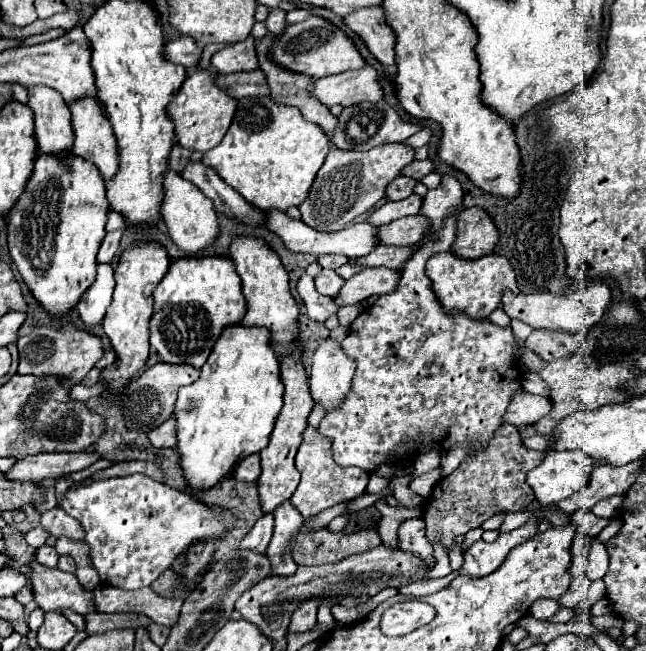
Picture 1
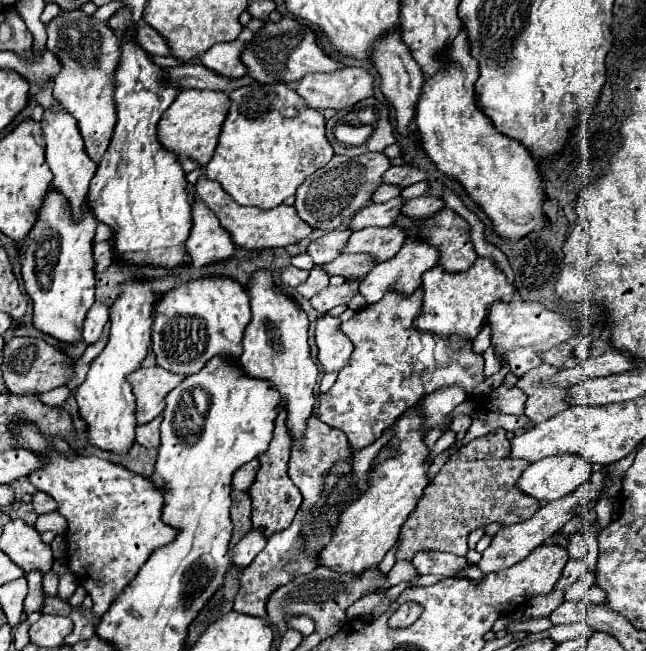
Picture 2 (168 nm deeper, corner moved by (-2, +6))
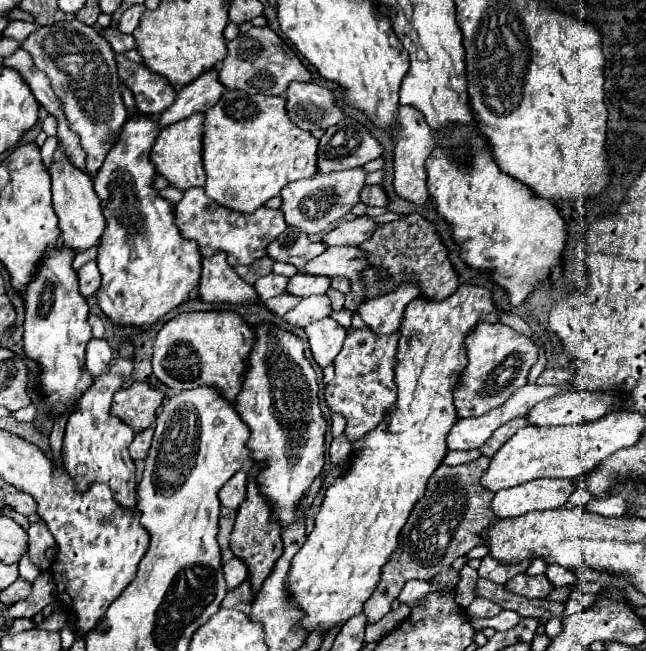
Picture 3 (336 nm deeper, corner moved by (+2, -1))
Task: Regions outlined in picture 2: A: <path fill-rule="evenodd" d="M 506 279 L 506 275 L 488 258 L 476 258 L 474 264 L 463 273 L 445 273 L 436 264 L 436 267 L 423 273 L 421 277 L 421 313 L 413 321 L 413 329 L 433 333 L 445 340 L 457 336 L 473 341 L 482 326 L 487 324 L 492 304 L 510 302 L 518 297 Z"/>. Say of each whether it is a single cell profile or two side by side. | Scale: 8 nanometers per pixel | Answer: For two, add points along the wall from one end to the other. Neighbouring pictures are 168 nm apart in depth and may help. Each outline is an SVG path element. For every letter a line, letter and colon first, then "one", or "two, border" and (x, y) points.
A: one

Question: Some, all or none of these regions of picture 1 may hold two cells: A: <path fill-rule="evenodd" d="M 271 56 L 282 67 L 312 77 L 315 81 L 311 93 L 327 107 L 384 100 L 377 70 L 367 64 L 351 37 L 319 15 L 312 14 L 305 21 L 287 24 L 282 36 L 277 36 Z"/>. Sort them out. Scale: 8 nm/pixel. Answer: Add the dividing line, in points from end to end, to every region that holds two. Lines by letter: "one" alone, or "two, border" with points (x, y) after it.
A: two, border (367, 65), (340, 72), (314, 79)

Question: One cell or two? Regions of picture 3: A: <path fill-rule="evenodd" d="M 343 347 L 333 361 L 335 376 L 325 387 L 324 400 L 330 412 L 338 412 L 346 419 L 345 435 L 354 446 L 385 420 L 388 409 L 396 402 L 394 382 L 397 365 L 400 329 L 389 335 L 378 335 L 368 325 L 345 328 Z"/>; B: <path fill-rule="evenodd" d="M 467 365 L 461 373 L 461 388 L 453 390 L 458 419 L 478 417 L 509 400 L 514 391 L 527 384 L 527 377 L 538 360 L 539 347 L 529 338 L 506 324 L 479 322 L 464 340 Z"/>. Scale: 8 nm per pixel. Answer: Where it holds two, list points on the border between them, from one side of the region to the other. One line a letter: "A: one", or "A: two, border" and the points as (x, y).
A: one
B: one

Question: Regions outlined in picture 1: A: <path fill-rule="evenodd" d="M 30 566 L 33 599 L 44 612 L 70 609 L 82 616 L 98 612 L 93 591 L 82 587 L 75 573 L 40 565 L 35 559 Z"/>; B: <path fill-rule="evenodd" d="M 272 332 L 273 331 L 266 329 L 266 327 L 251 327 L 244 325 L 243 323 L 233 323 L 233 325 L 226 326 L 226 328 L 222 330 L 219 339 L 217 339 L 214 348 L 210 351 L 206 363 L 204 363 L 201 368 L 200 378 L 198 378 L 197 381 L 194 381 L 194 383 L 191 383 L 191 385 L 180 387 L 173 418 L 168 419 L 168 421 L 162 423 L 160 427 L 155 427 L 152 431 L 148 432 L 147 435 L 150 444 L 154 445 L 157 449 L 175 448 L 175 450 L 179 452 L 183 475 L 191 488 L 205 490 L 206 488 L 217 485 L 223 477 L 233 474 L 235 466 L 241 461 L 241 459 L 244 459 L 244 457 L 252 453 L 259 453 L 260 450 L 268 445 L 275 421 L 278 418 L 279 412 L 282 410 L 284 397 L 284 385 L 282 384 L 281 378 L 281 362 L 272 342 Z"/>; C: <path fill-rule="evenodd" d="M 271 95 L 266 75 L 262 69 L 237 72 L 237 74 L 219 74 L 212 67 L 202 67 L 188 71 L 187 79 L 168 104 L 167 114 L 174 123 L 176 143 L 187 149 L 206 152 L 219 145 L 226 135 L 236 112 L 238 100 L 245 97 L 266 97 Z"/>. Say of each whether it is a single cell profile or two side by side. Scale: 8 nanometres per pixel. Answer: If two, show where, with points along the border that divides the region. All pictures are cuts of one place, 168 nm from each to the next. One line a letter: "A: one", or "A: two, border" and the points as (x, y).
A: one
B: two, border (173, 418), (176, 422), (175, 448)
C: two, border (218, 73), (216, 75), (216, 82), (237, 100)

